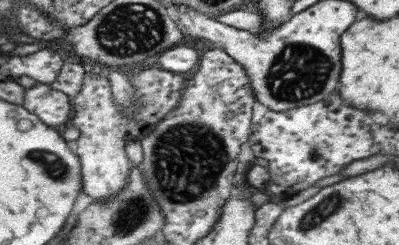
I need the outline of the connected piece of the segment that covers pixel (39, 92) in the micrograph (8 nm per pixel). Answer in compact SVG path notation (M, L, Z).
M37 83L36 86L26 89L22 106L50 128L64 125L70 119L69 96L54 90L48 83Z

